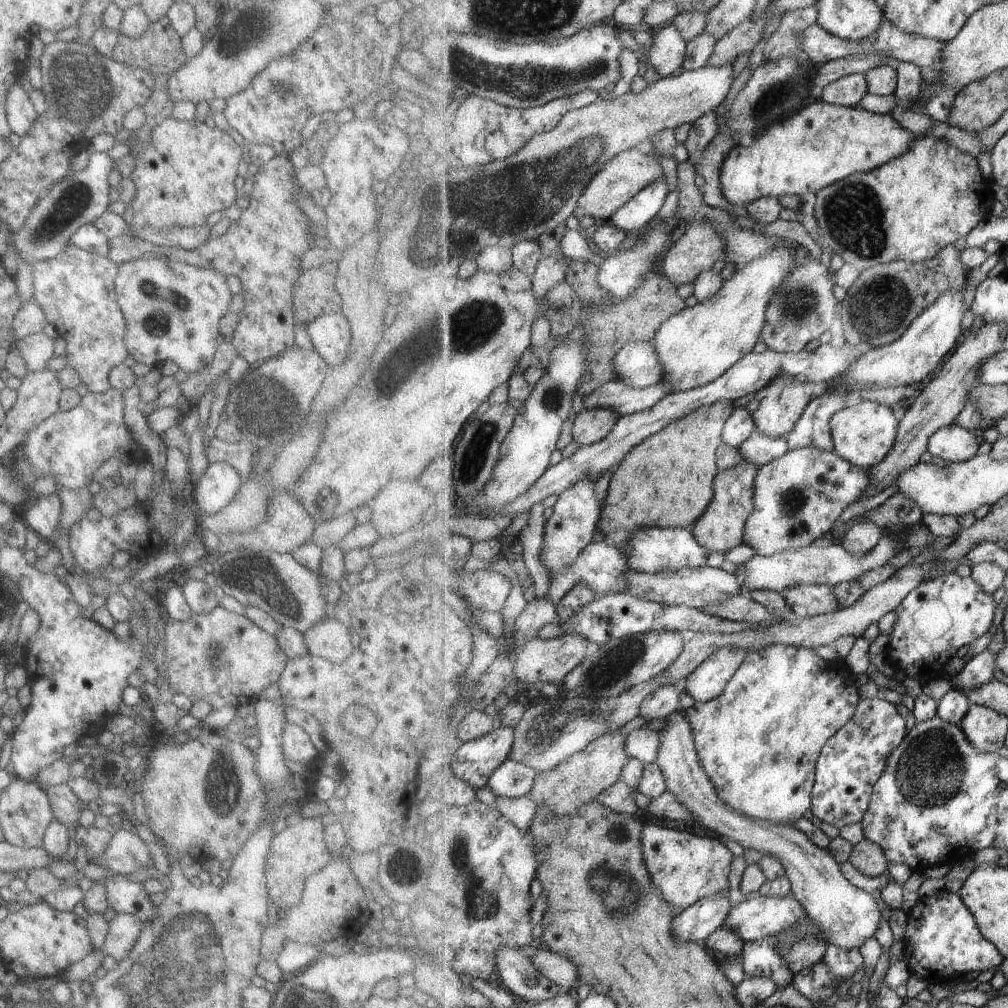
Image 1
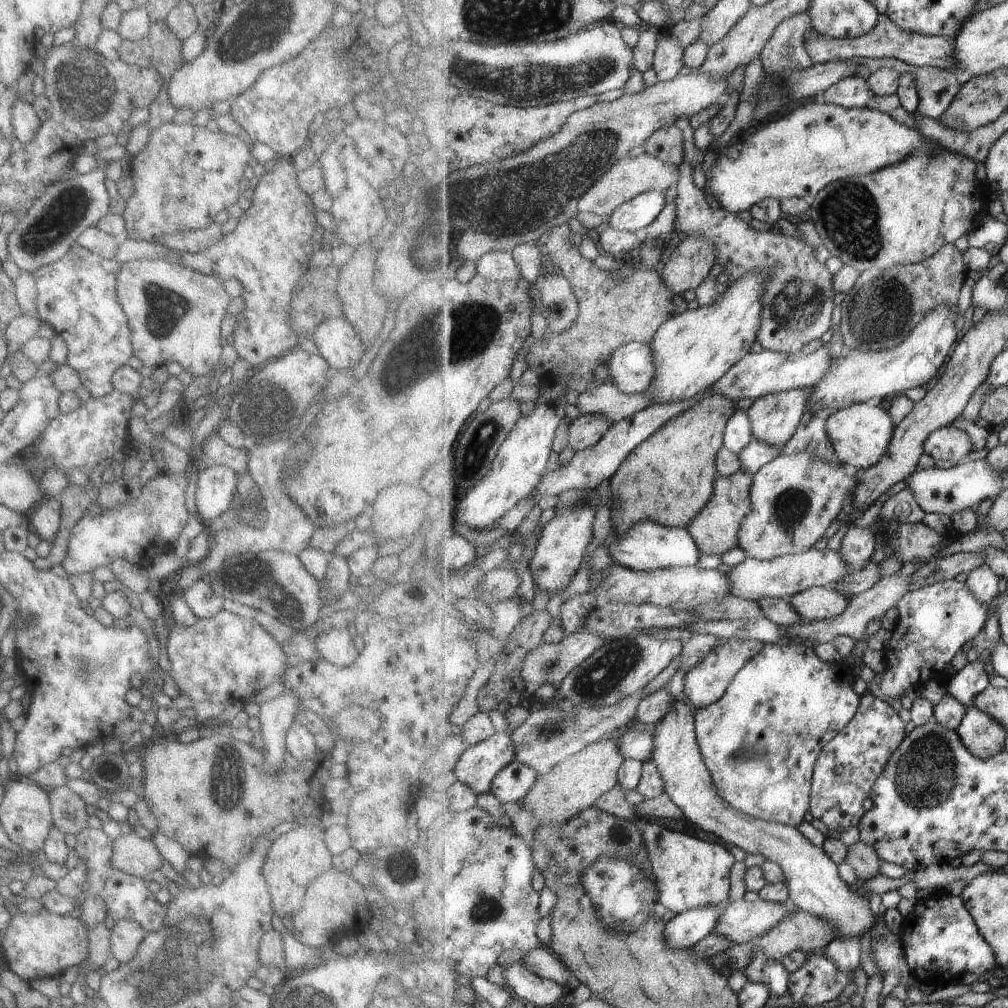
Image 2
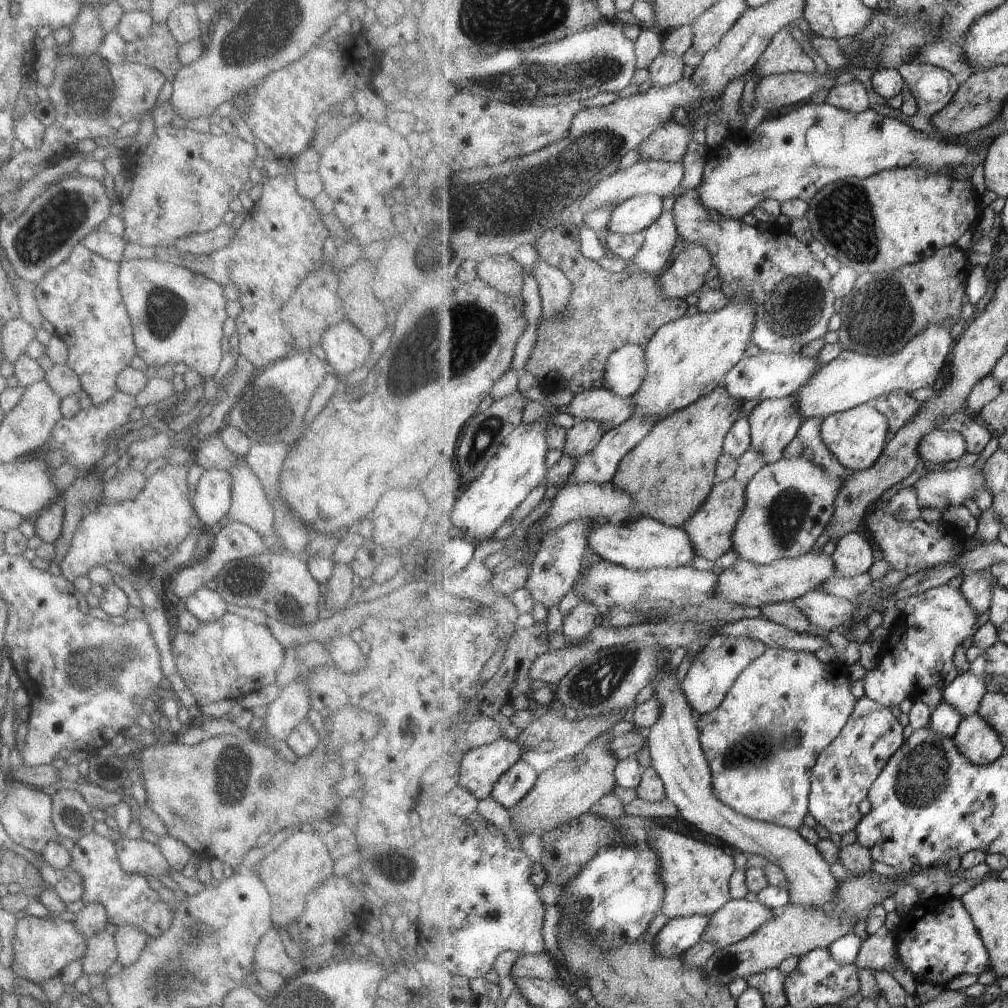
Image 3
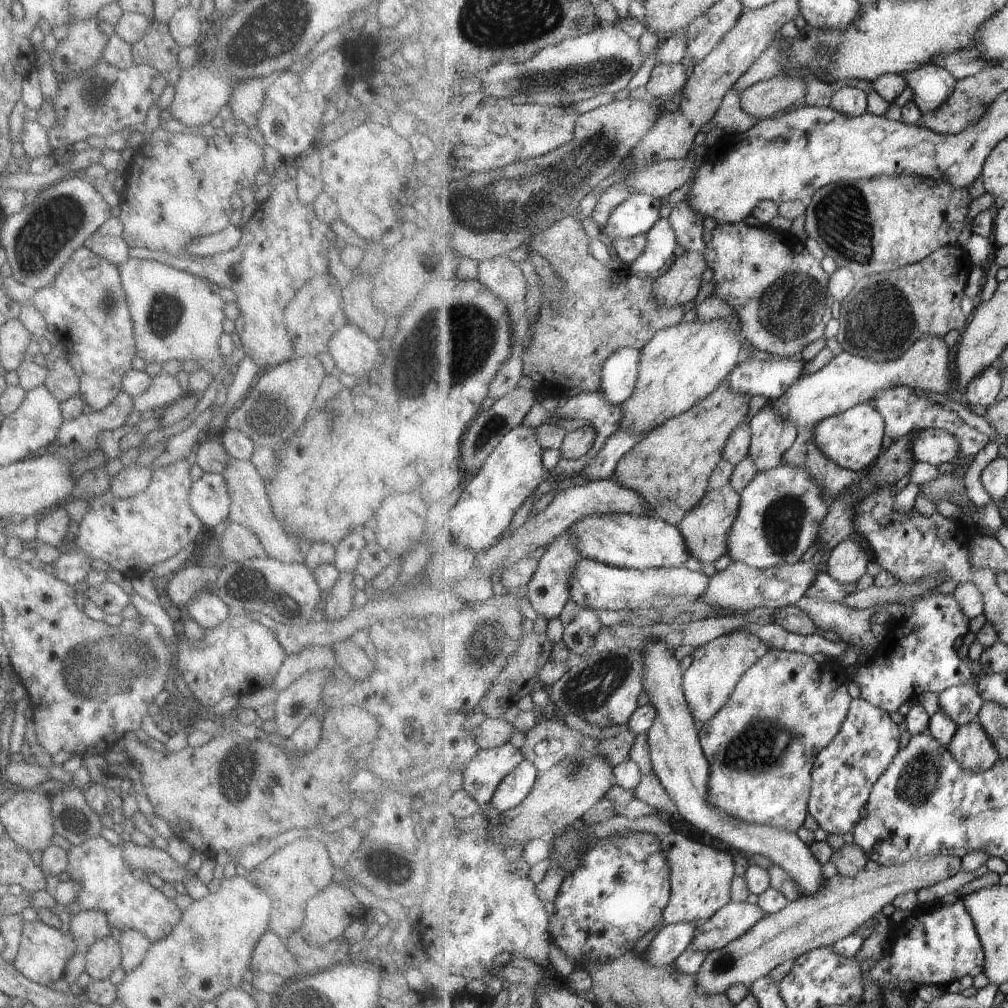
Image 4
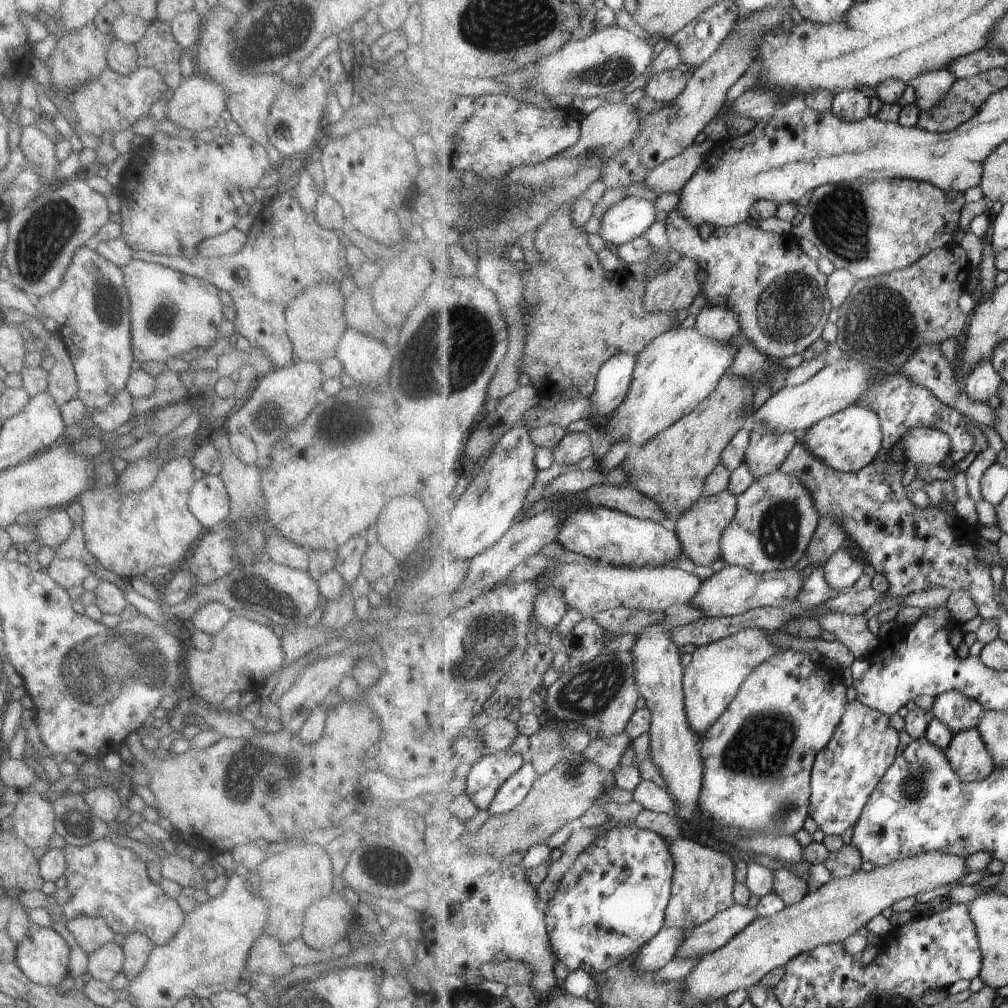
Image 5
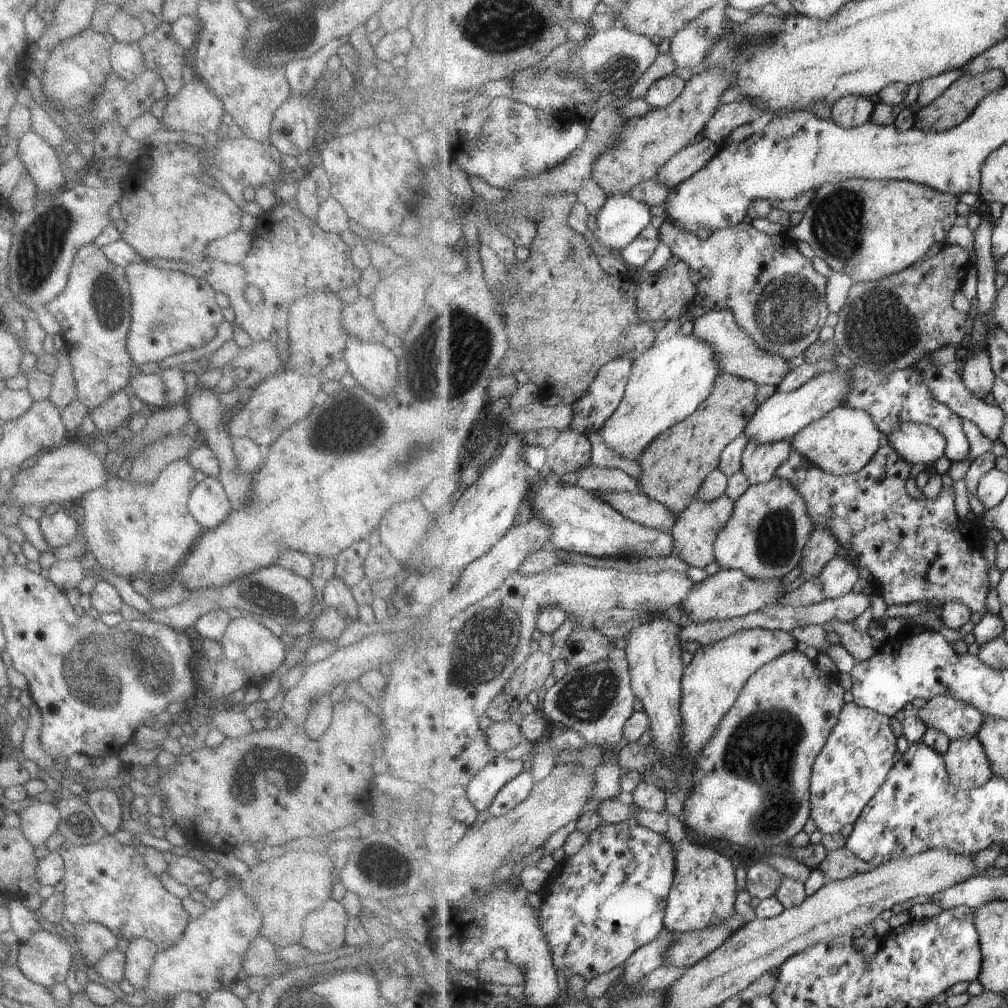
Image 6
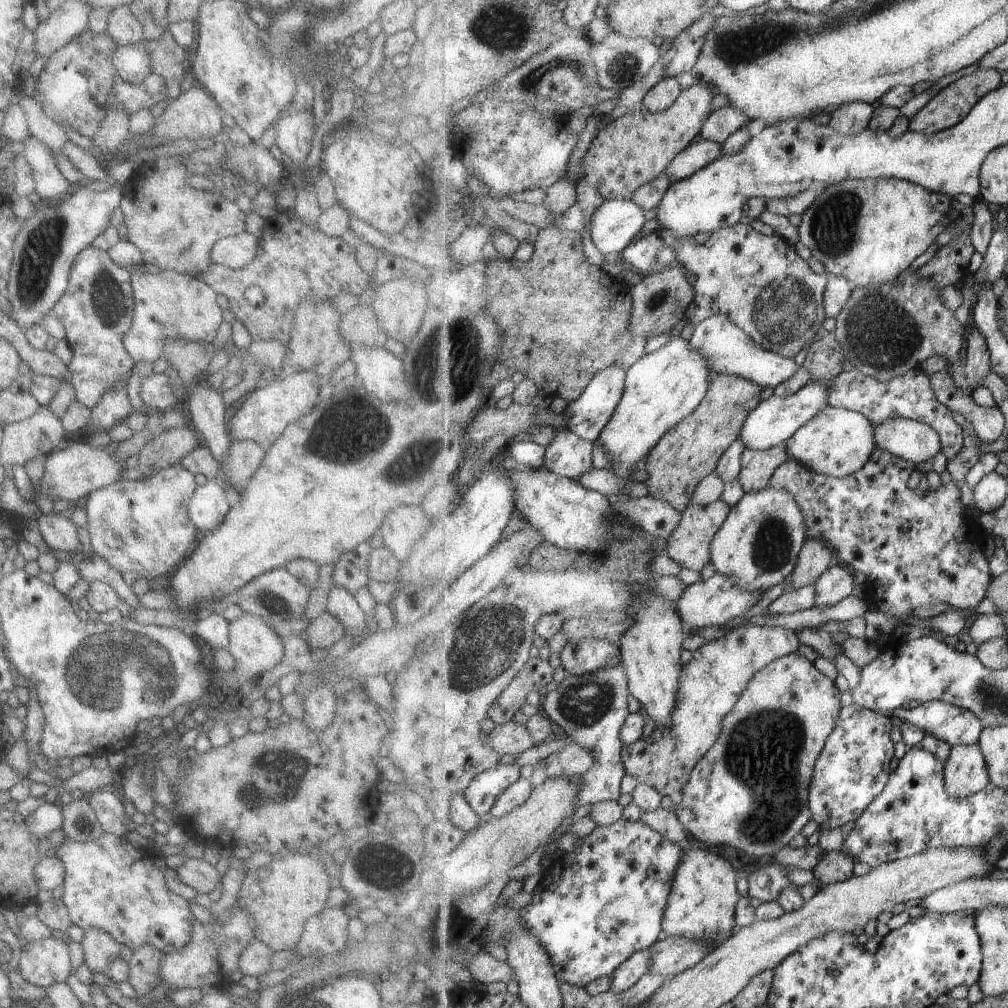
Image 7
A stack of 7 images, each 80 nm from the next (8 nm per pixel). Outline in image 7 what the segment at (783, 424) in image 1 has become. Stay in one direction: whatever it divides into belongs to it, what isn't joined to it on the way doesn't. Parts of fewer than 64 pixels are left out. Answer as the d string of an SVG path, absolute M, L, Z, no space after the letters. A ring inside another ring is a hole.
M787 444L765 451L746 448L742 455L742 470L738 477L746 492L765 490L773 474L790 460Z

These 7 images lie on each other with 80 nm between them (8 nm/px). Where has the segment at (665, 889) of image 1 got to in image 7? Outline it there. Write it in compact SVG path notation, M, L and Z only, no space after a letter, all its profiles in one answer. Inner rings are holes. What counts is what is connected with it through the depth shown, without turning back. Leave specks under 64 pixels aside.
M685 848L685 855L676 873L676 878L671 882L672 894L668 899L668 909L664 913L664 936L681 936L695 938L700 942L711 944L713 949L718 948L727 938L733 936L736 929L737 902L741 901L737 890L737 870L725 858L721 858L709 850Z

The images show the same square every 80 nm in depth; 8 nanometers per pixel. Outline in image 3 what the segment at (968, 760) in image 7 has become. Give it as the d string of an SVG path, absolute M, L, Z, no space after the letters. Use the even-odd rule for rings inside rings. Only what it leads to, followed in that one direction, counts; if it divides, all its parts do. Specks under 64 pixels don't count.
M978 712L963 718L953 738L961 754L979 766L995 762L1006 752L999 732Z

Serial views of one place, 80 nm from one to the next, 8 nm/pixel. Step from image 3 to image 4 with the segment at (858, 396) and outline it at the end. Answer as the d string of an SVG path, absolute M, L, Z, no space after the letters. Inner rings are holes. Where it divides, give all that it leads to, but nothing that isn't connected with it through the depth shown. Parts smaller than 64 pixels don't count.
M935 335L921 337L901 358L884 363L876 363L842 351L819 372L799 379L782 397L768 403L772 404L773 409L777 408L776 414L780 415L781 419L786 419L789 423L797 425L800 430L805 430L809 427L815 427L826 418L844 413L854 406L867 403L872 398L876 398L882 390L894 386L905 385L922 391L930 390L931 392L937 392L937 394L943 394L948 398L953 398L947 395L947 392L951 392L951 384L953 384L951 359L952 352L951 350L949 352L947 344L941 337Z

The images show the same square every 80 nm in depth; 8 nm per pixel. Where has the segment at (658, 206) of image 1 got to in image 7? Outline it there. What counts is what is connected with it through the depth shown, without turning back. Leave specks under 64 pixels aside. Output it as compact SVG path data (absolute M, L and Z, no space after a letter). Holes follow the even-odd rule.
M606 200L592 218L592 241L601 254L620 256L637 239L645 222L645 210L632 200Z

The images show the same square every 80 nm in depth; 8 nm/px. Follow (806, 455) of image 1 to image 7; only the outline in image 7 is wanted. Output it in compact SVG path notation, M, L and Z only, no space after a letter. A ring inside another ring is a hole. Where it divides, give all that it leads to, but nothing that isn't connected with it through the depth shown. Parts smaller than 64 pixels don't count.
M767 486L765 490L746 492L712 543L712 565L715 572L733 576L737 586L743 586L749 592L767 592L769 588L781 584L789 574L796 570L801 550L808 541L809 528L805 526L805 514L795 496L777 486Z

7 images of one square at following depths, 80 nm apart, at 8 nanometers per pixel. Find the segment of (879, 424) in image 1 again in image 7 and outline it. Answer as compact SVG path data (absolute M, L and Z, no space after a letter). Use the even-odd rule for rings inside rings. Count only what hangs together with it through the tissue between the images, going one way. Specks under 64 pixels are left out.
M829 405L812 421L807 422L786 442L790 458L816 471L818 474L838 478L856 474L871 460L877 450L876 427L871 420L856 411Z

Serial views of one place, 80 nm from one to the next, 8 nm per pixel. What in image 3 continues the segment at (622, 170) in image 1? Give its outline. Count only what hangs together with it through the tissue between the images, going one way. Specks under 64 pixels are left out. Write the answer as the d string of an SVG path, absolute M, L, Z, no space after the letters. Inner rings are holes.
M640 159L633 166L624 171L616 172L597 184L581 203L580 210L586 214L600 208L605 208L613 203L617 206L631 197L649 193L667 198L667 196L673 194L681 186L683 176L685 176L685 168L683 168L682 161L667 162L655 159Z

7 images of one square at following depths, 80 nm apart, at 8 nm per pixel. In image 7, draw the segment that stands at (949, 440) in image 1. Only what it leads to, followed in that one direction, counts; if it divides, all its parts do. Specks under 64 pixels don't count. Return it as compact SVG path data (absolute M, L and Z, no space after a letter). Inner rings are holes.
M891 418L876 426L877 447L908 462L921 464L944 449L939 432L923 422Z

